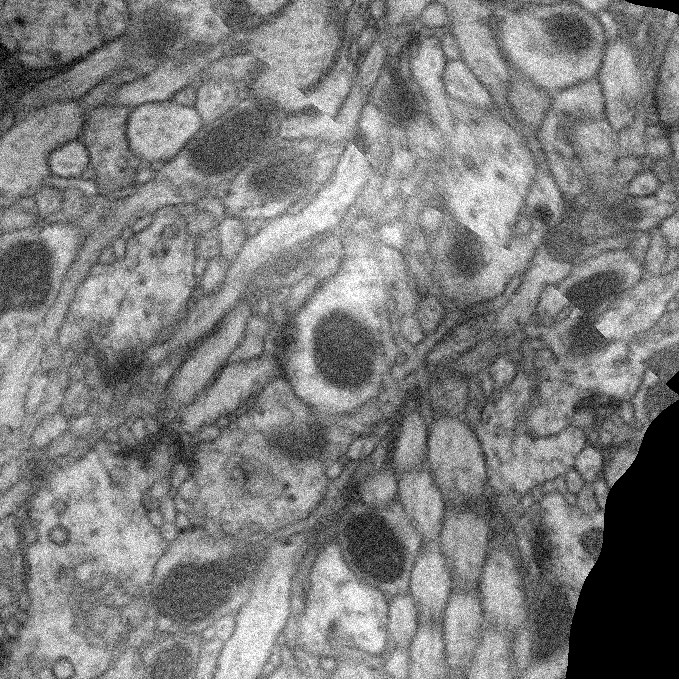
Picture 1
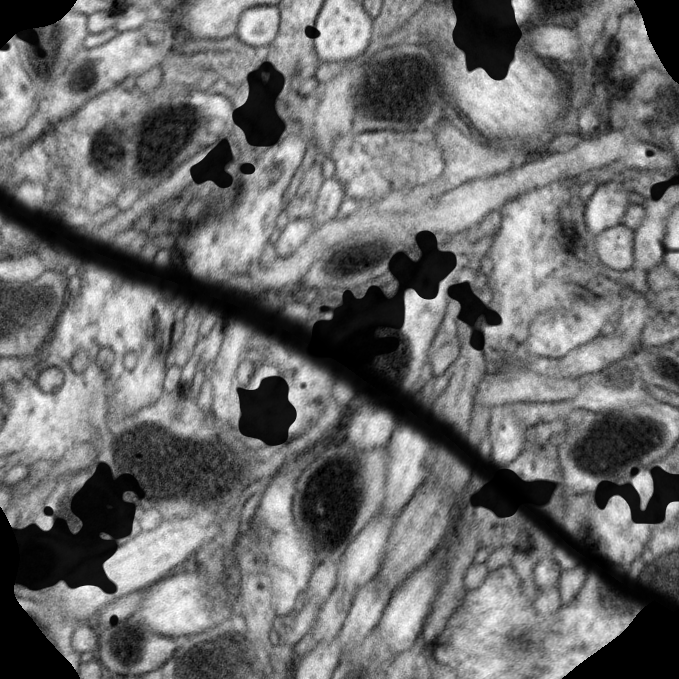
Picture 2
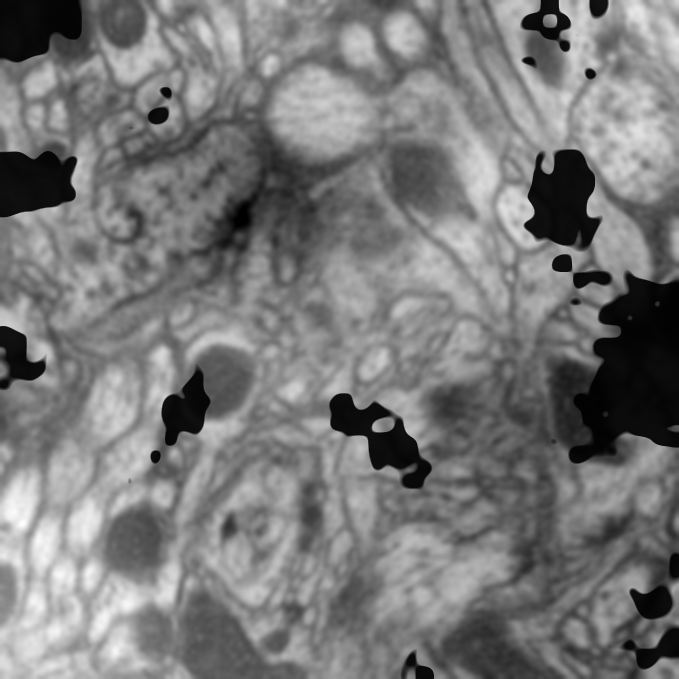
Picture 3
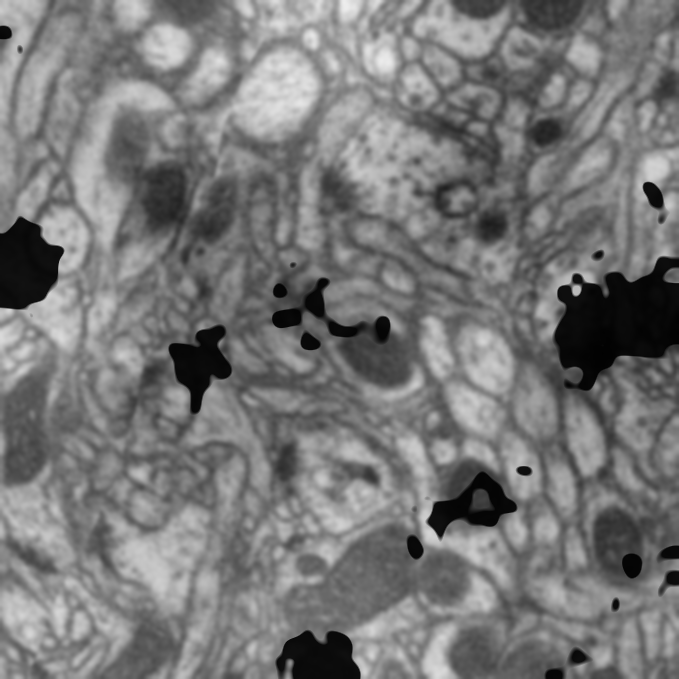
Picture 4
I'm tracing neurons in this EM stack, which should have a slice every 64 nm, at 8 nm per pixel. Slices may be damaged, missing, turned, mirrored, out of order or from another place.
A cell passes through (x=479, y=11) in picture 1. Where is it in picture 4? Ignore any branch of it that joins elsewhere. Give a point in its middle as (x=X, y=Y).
(x=451, y=73)

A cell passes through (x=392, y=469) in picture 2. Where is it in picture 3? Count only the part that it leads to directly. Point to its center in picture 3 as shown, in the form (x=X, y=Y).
(x=130, y=459)

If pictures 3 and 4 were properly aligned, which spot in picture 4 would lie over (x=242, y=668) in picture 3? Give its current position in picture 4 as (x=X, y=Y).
(x=342, y=586)

